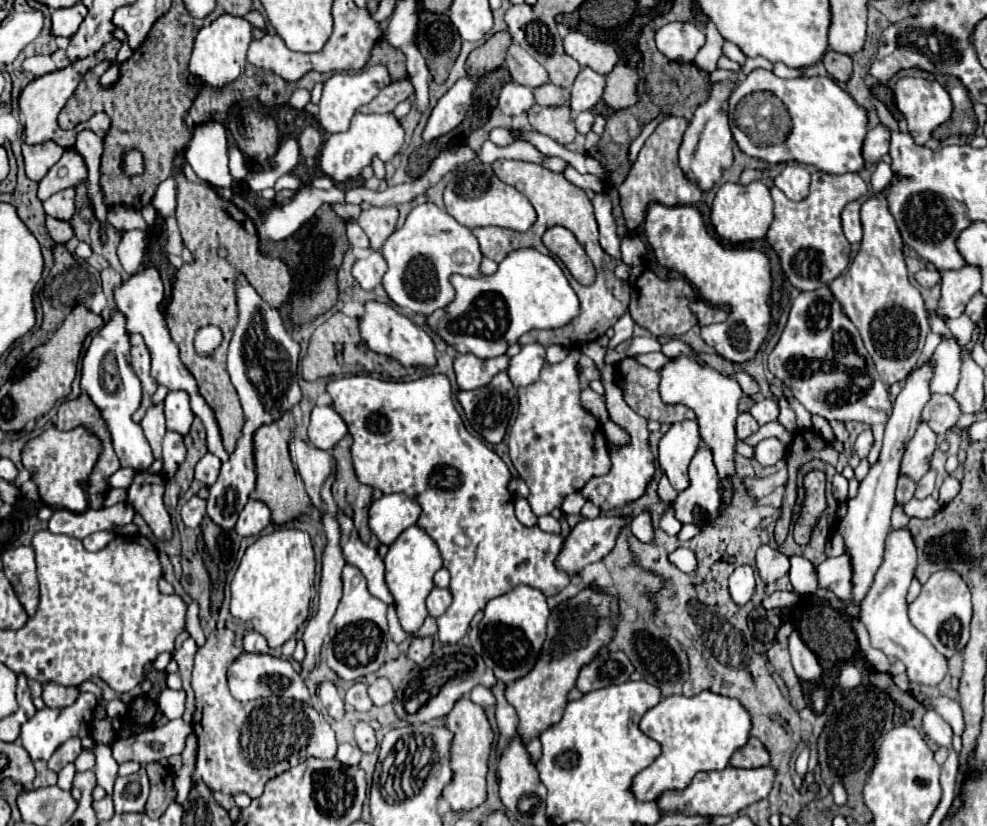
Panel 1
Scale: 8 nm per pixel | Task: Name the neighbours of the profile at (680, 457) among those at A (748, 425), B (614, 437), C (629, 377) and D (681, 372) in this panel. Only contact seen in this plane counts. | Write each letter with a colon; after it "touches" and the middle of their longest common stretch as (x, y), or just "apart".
A: apart
B: apart
C: touches (682, 420)
D: touches (698, 430)

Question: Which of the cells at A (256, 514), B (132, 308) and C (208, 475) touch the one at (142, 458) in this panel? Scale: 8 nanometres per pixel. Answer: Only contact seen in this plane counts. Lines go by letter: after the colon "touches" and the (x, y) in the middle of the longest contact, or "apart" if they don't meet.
A: apart
B: touches (124, 321)
C: apart

